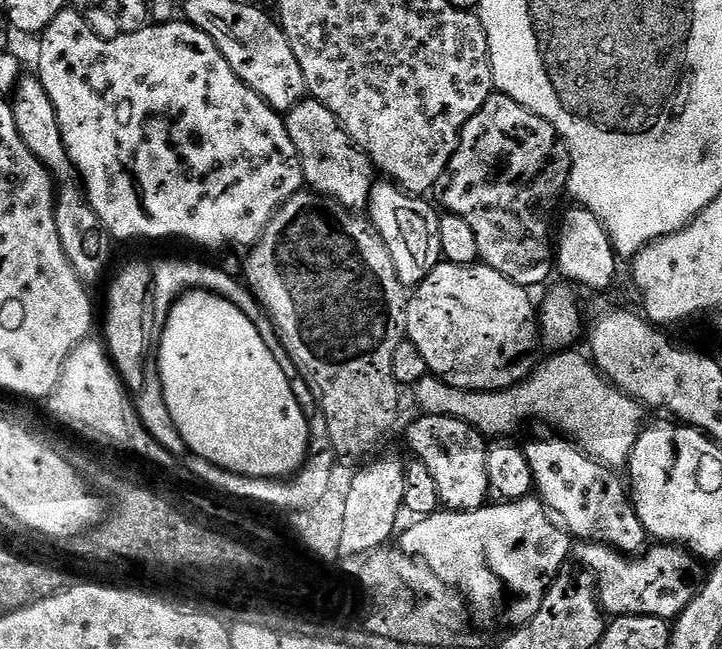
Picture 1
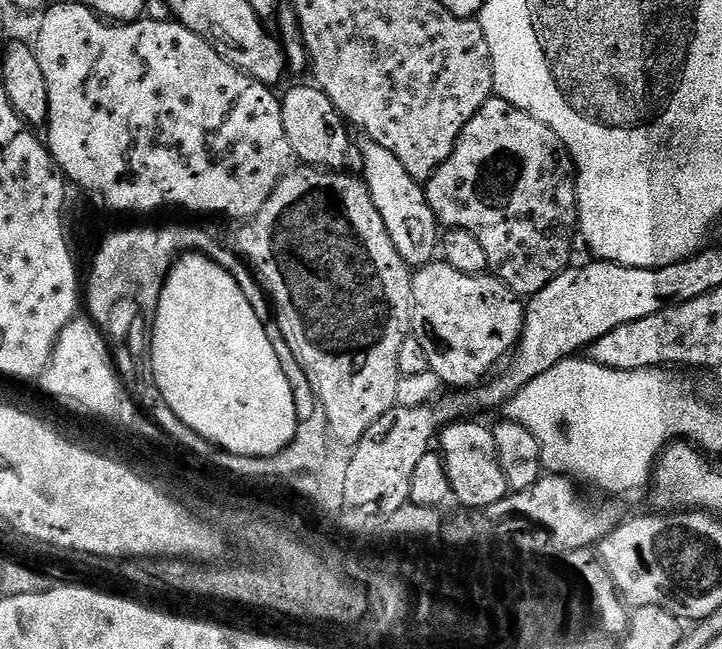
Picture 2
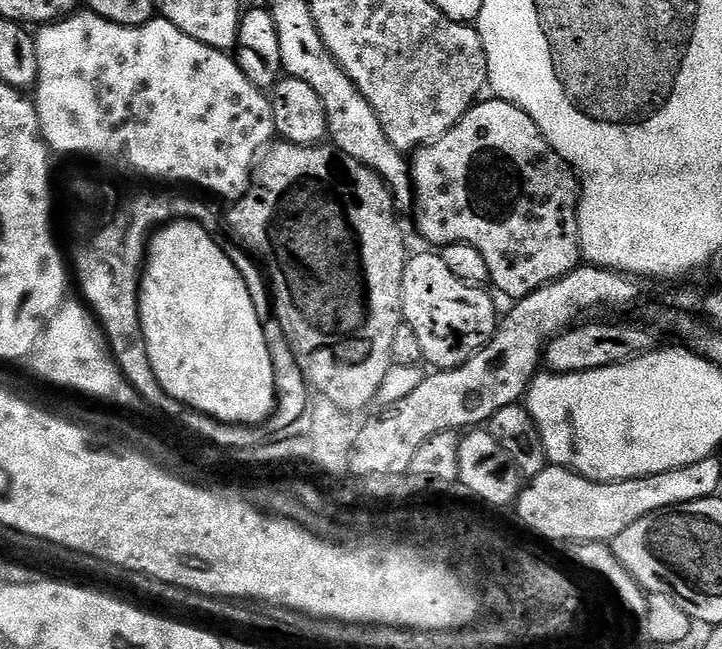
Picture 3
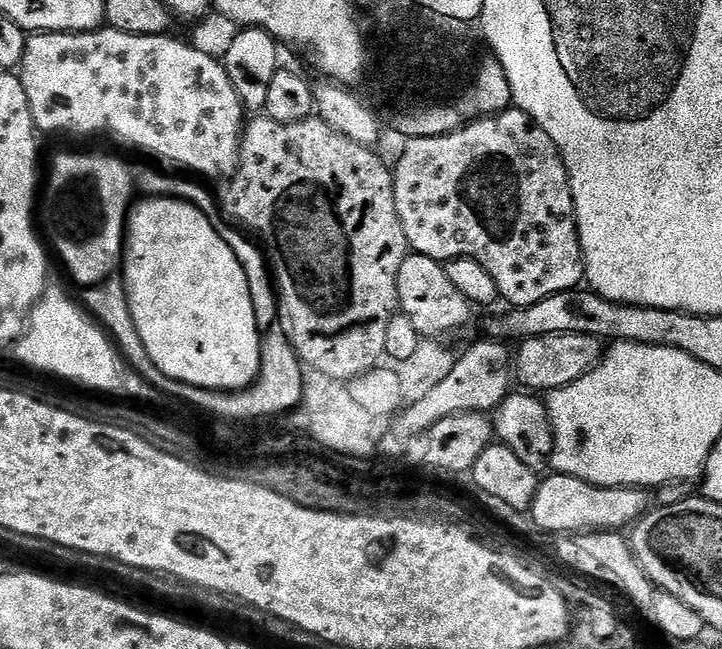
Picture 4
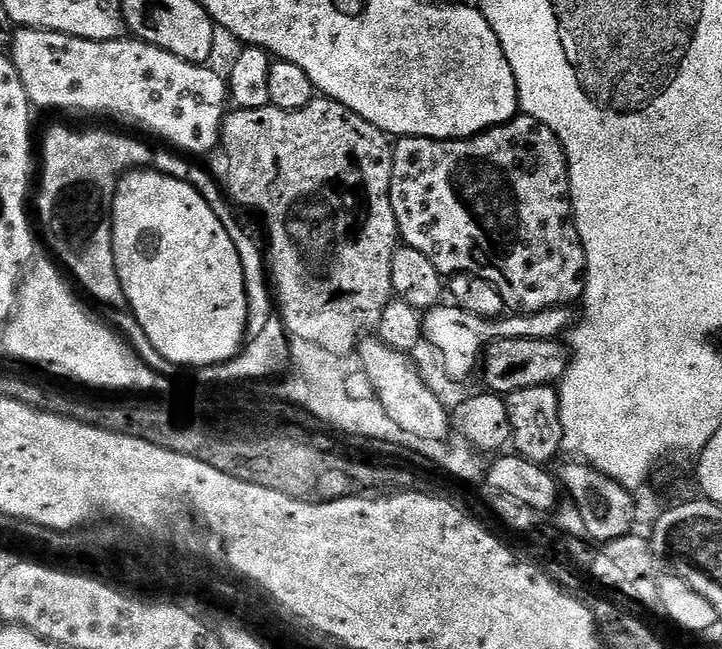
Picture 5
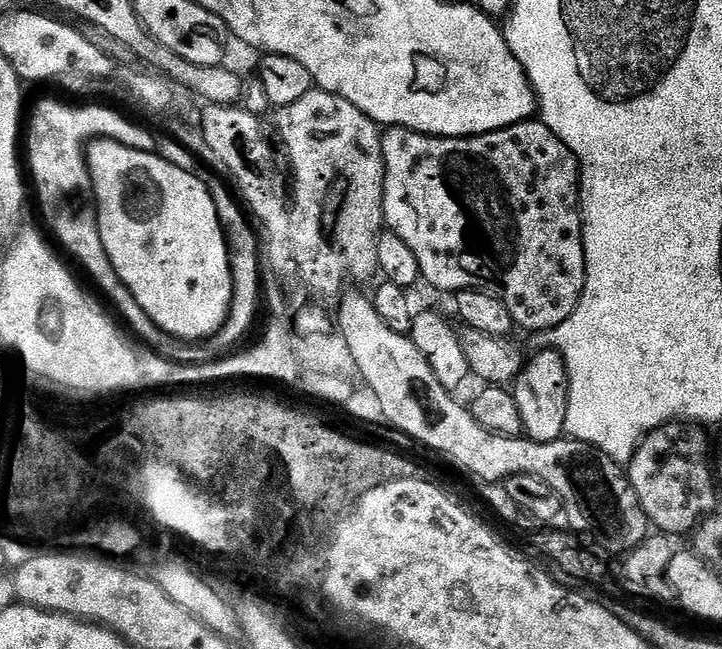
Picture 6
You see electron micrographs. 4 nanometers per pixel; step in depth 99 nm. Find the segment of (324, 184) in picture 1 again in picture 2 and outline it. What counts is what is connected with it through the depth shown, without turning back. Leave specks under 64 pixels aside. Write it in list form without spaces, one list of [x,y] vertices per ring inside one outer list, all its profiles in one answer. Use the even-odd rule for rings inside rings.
[[[300,84],[283,93],[280,102],[282,130],[286,130],[286,138],[290,138],[293,157],[305,165],[334,172],[359,169],[360,145],[355,139],[352,141],[349,125],[328,95],[321,88],[308,84]]]

